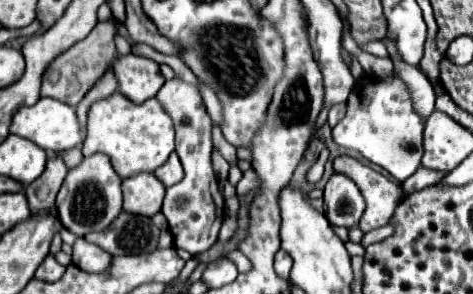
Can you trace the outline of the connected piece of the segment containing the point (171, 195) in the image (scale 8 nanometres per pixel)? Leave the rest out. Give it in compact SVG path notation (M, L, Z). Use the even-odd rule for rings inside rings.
M177 78L167 80L161 90L157 92L157 100L163 104L165 112L173 118L175 122L175 132L177 132L177 156L183 164L185 170L185 178L167 188L165 194L165 202L163 202L163 214L169 222L169 230L173 234L175 246L181 250L187 250L191 256L197 256L205 250L209 250L219 236L221 230L221 222L223 222L223 198L219 194L219 186L217 186L217 176L213 172L213 164L211 164L211 152L213 152L213 144L211 144L211 118L205 112L201 94L195 86L181 82ZM177 198L185 200L185 212L181 212L181 208L175 204Z

